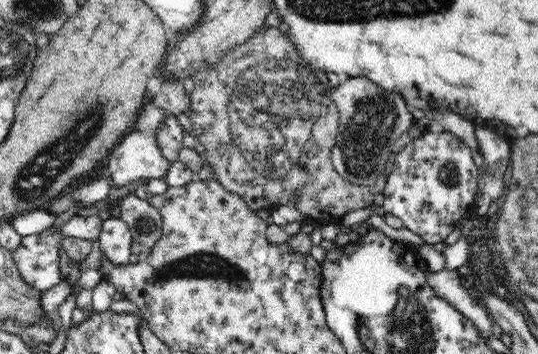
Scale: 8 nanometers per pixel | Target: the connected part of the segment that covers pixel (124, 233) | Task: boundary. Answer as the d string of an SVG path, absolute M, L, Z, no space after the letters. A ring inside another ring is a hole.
M111 217L103 221L98 243L112 264L130 264L132 242L130 229L121 218Z

